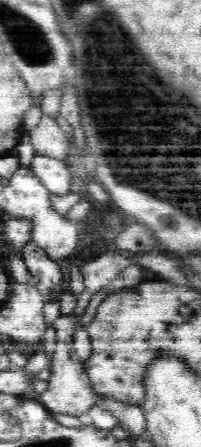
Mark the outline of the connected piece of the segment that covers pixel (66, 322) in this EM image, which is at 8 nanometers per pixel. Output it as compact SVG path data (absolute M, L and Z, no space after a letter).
M72 313L69 317L60 317L55 321L53 327L56 330L55 353L51 361L52 369L51 376L48 380L48 387L46 391L39 394L45 407L53 413L63 413L70 415L70 417L80 417L84 413L90 411L90 407L95 403L95 391L92 389L91 381L86 374L86 367L84 362L76 356L74 340L76 329L79 328L78 318Z

